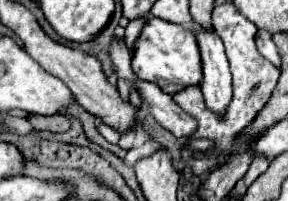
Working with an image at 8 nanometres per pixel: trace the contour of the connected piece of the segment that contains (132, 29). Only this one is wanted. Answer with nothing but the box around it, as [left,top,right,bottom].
[125,18,146,51]

